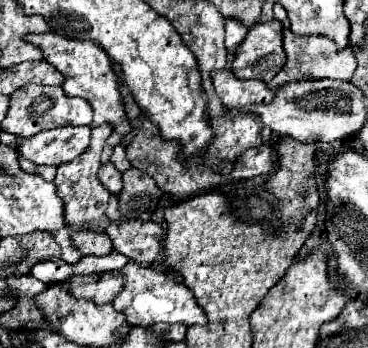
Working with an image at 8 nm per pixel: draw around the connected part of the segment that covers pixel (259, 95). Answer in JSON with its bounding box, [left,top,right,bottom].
[212,69,278,109]

